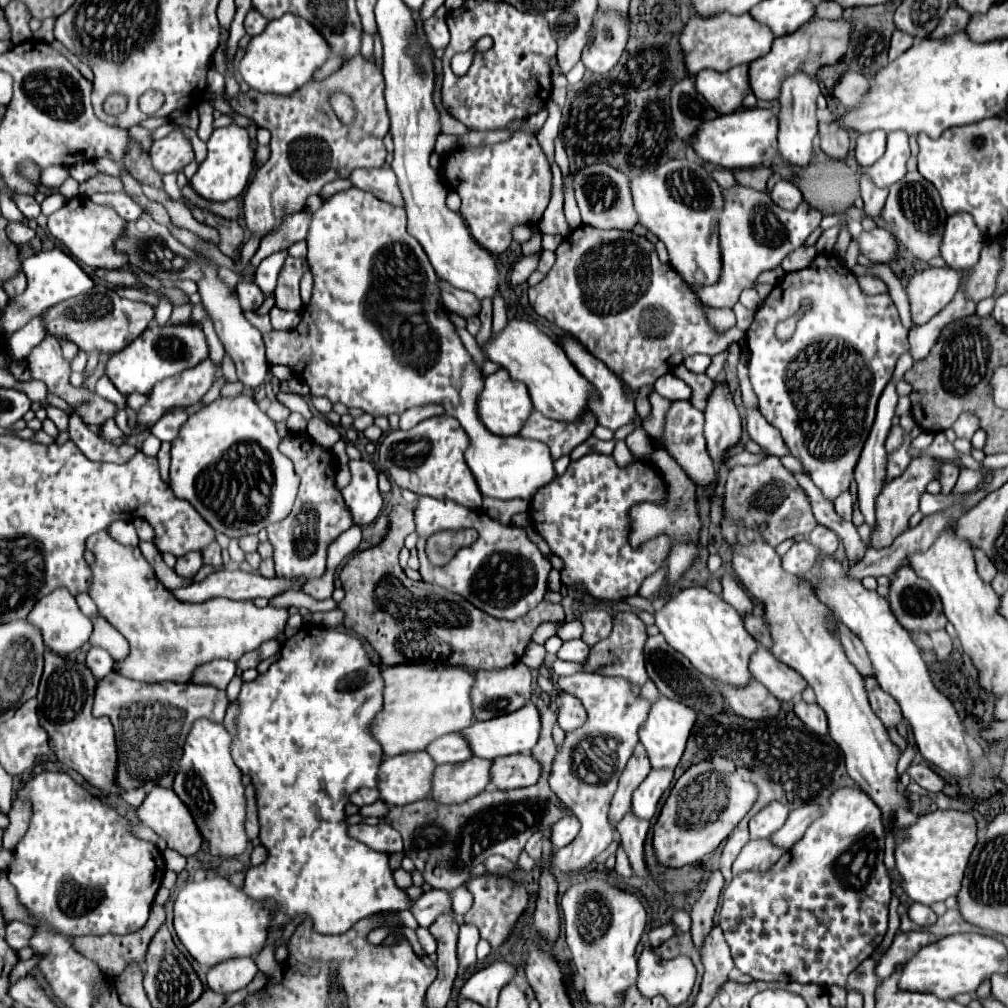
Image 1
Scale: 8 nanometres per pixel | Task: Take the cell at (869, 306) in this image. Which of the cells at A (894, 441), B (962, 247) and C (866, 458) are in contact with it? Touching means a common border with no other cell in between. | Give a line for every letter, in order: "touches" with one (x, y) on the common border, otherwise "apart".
A: apart
B: apart
C: touches (869, 431)

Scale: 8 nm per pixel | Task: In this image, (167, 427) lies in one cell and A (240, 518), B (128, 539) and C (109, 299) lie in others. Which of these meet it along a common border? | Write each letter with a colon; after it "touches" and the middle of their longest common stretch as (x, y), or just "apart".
A: touches (180, 428)
B: apart
C: apart

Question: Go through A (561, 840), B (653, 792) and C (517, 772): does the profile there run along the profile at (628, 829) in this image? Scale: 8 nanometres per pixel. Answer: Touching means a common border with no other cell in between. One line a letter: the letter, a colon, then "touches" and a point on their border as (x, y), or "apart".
A: apart
B: touches (638, 816)
C: apart

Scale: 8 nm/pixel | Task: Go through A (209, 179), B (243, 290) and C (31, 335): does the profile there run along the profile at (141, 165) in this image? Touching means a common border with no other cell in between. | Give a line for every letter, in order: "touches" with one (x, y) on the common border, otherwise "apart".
A: apart
B: apart
C: apart

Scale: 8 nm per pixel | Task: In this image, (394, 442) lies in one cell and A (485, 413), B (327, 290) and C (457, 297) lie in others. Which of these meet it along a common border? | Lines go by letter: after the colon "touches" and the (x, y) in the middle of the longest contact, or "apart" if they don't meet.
A: apart
B: touches (465, 451)
C: apart

